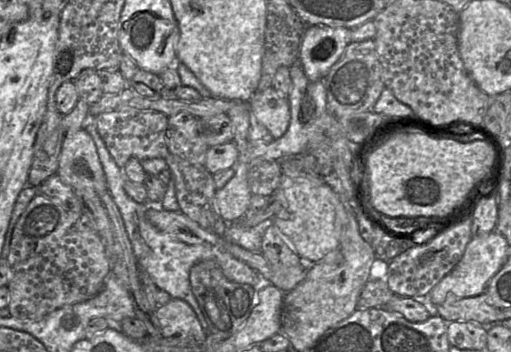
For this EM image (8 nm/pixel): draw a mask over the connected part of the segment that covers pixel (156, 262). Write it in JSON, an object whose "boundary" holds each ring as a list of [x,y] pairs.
{"boundary":[[[89,113],[85,118],[82,127],[90,133],[95,142],[98,156],[105,172],[108,191],[121,213],[140,270],[144,270],[149,274],[159,290],[167,291],[171,298],[178,298],[186,301],[196,313],[202,327],[207,331],[206,319],[191,288],[189,278],[191,268],[200,261],[212,260],[216,262],[224,276],[229,280],[248,283],[252,286],[255,286],[258,283],[262,275],[223,248],[218,248],[217,244],[205,243],[203,240],[187,238],[183,235],[166,234],[152,225],[146,217],[147,205],[134,201],[125,192],[124,180],[126,176],[124,170],[116,164],[110,155],[106,144],[99,133],[97,116]]]}

